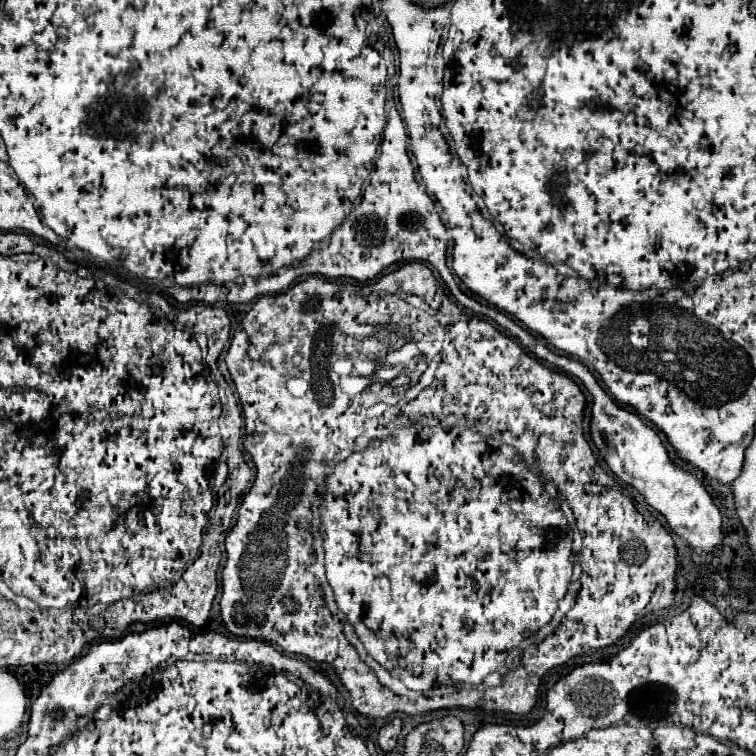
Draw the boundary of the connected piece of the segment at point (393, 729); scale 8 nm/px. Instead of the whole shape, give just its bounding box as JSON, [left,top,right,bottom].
[379,719,403,753]

